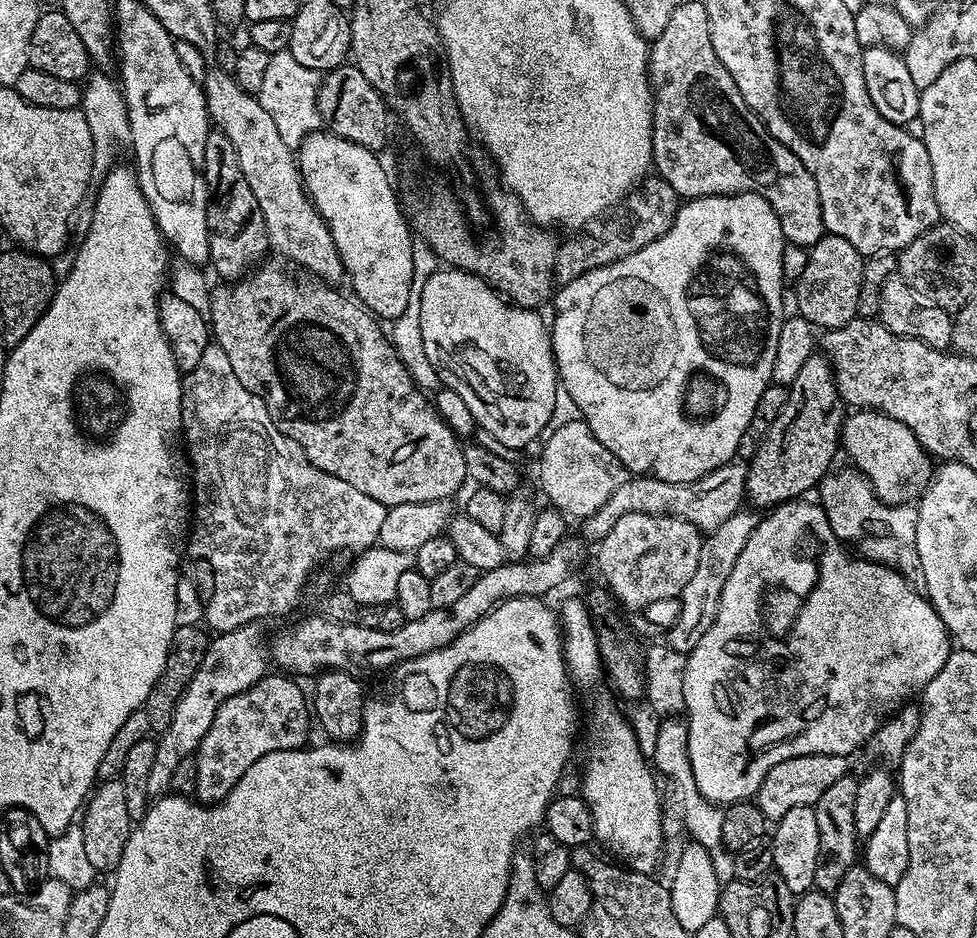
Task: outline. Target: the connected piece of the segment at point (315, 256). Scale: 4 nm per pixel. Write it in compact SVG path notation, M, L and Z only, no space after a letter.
M218 66L208 67L202 87L209 121L224 132L230 142L234 142L242 174L246 174L246 182L250 182L250 190L254 190L254 198L258 198L258 206L262 206L271 251L281 252L290 263L297 264L300 270L324 283L339 285L345 270L338 246L334 246L328 224L312 205L308 189L300 177L300 165L294 149L283 142L274 118L263 109L259 98L242 90L242 86L236 84L235 76Z

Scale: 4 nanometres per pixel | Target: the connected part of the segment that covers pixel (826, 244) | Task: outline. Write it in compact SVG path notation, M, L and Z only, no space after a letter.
M825 234L808 249L806 270L802 270L802 278L795 281L795 311L820 330L838 330L857 319L856 307L862 290L864 262L865 257L854 250L846 238Z

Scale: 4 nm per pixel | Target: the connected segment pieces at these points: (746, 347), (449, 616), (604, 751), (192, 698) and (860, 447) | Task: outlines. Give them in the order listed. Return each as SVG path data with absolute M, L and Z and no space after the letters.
M736 192L733 196L698 196L685 199L681 203L680 209L676 211L676 217L670 226L670 230L666 230L666 234L662 234L662 238L650 242L650 246L642 246L642 250L638 250L618 262L610 262L606 266L598 266L578 278L574 278L569 284L559 285L558 291L554 296L556 317L550 320L552 357L556 360L556 375L562 381L563 391L568 392L573 398L575 405L578 406L581 417L584 423L588 425L589 430L594 434L594 438L598 438L598 442L602 442L602 446L606 446L606 450L610 450L615 454L620 460L620 465L629 473L642 476L656 476L662 482L694 482L698 478L710 474L710 470L718 470L718 466L733 463L738 450L738 442L742 442L742 434L746 434L746 426L750 426L750 418L754 418L754 410L758 406L758 398L762 398L762 394L768 389L768 385L772 383L774 354L778 350L778 334L782 330L782 322L786 319L786 311L784 312L784 287L786 287L786 281L784 271L782 270L782 254L784 253L785 243L782 226L778 222L778 214L772 213L770 202L762 199L757 192Z
M575 534L565 536L562 542L558 542L558 546L554 546L552 553L546 554L546 558L538 558L537 560L525 558L515 562L505 562L499 564L494 570L481 572L478 582L474 582L474 586L470 586L470 590L466 590L466 594L462 594L462 598L458 598L458 602L454 602L451 606L432 608L426 614L422 614L420 620L405 620L402 626L398 626L398 630L387 632L375 626L367 628L363 622L343 624L342 622L334 622L322 614L308 616L305 620L300 620L297 624L292 624L289 628L282 629L273 638L272 644L270 640L271 663L273 660L280 667L277 669L283 670L288 674L295 674L296 676L311 676L325 670L345 672L357 678L372 676L375 672L385 671L384 673L387 673L395 668L397 664L404 664L406 661L418 658L422 654L430 654L434 650L444 648L450 642L454 642L454 638L461 636L470 626L478 623L483 616L490 614L495 608L498 608L503 600L547 597L544 595L547 592L554 591L559 584L566 583L568 575L584 560L585 541L579 535L577 536Z
M580 598L566 601L558 608L558 615L564 637L564 665L568 667L568 675L579 695L581 692L588 696L584 704L582 700L589 748L589 760L584 764L582 795L594 818L595 839L601 840L617 856L613 857L633 872L655 873L660 847L664 844L664 828L660 825L662 792L660 796L656 789L657 773L649 757L644 757L635 730L616 709L617 701L600 660L598 628L585 601Z
M259 623L244 624L229 632L219 633L209 641L202 665L198 666L194 678L190 678L190 686L186 686L178 706L174 706L170 726L165 732L159 733L156 740L154 763L150 779L146 782L149 797L159 798L171 789L174 769L182 763L182 758L192 756L199 748L206 730L210 730L210 722L214 722L214 714L218 714L218 706L234 698L234 694L250 690L250 686L266 675L266 644L260 628L263 627Z
M853 411L840 430L840 442L843 455L845 452L856 463L855 471L872 481L874 494L883 504L912 504L930 483L929 453L900 420L882 412Z

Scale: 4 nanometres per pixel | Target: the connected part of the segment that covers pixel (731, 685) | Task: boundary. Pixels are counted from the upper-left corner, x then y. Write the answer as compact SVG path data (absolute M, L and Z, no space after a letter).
M801 498L789 500L787 504L777 504L765 515L768 516L765 520L763 517L757 523L756 529L750 534L750 542L742 546L742 554L738 554L738 562L734 562L734 570L730 570L730 578L726 578L726 586L722 586L718 614L710 630L702 634L702 642L698 642L698 646L694 646L694 650L687 653L683 661L690 767L698 790L714 805L727 806L751 801L762 786L766 774L770 774L770 770L774 770L778 762L786 762L786 758L814 754L851 757L855 748L860 748L863 744L865 747L880 725L905 707L906 702L911 701L908 699L912 692L914 696L924 691L930 678L934 678L934 674L942 670L946 658L954 650L946 626L927 595L917 591L892 568L875 564L873 560L863 559L849 551L834 534L828 516L819 503L807 504L808 502Z

